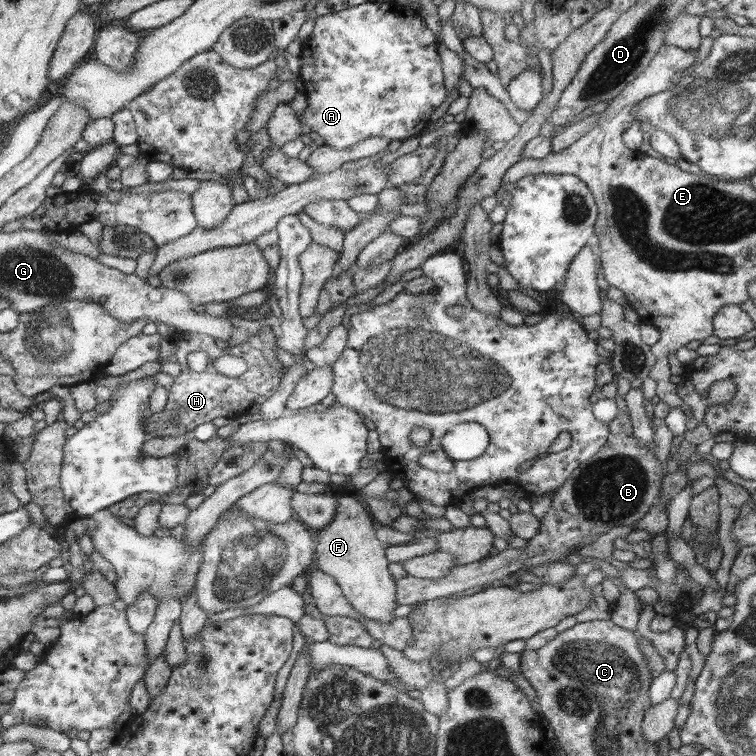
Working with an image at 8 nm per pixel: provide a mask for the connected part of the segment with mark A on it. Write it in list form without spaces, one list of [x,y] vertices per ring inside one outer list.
[[[366,2],[358,4],[356,7],[346,8],[341,12],[329,13],[315,20],[312,36],[306,40],[299,56],[300,66],[299,88],[306,96],[307,106],[299,115],[300,124],[308,126],[312,132],[320,135],[324,140],[324,145],[328,145],[337,150],[350,149],[352,145],[360,143],[370,137],[384,137],[388,141],[406,141],[406,138],[418,137],[418,134],[430,124],[430,114],[446,100],[446,88],[444,88],[444,76],[442,76],[442,64],[440,56],[436,52],[436,40],[432,30],[426,28],[426,24],[418,18],[417,10],[398,6],[397,2]]]

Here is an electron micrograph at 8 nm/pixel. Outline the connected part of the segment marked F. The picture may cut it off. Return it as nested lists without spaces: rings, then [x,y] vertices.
[[[338,491],[336,516],[318,533],[315,568],[335,578],[354,612],[376,622],[392,622],[396,618],[394,610],[398,607],[397,584],[388,572],[384,548],[386,546],[374,534],[374,522],[368,508],[354,495]]]

